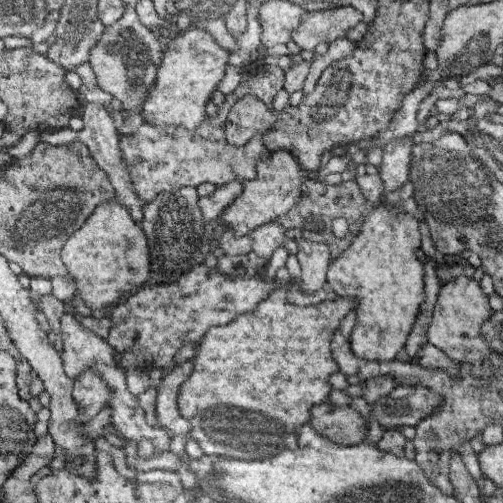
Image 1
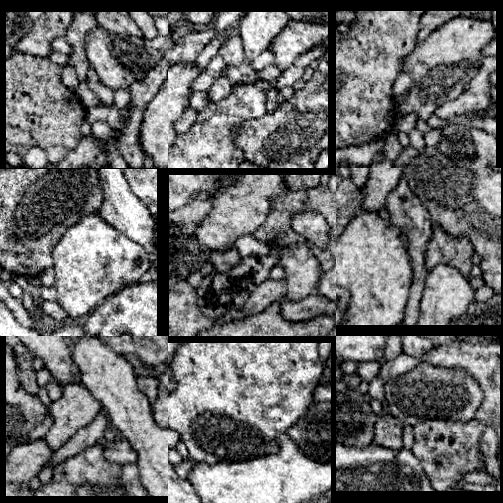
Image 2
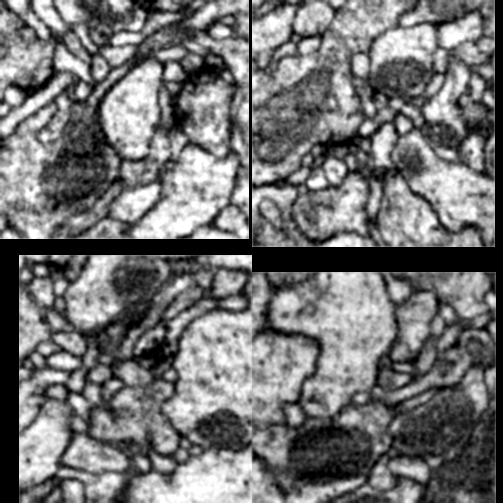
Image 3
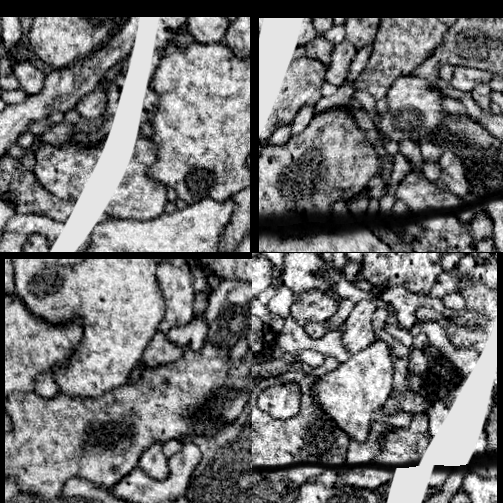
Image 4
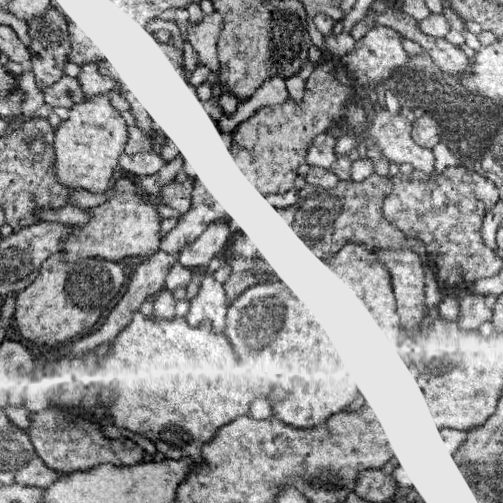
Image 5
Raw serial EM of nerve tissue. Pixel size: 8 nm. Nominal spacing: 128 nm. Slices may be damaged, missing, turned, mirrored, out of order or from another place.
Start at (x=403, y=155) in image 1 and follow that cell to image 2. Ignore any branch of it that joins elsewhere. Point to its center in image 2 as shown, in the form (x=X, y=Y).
(x=386, y=171)

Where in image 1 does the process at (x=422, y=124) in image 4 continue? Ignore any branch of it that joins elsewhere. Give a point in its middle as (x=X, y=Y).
(x=470, y=35)

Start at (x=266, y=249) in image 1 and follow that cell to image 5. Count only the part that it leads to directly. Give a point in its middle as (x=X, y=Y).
(x=199, y=254)

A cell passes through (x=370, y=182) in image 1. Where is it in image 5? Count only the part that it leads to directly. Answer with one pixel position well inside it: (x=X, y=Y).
(x=322, y=154)

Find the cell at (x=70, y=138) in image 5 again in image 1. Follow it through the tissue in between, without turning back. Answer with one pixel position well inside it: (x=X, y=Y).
(x=193, y=65)

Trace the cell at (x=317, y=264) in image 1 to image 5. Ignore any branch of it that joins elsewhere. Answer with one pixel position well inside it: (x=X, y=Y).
(x=211, y=305)

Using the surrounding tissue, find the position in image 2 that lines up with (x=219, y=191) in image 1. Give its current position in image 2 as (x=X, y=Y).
(x=220, y=198)

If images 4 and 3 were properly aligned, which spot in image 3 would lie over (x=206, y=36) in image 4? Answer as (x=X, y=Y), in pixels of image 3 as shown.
(x=218, y=298)

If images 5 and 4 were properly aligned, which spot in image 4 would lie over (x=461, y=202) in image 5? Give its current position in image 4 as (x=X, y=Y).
(x=465, y=221)

